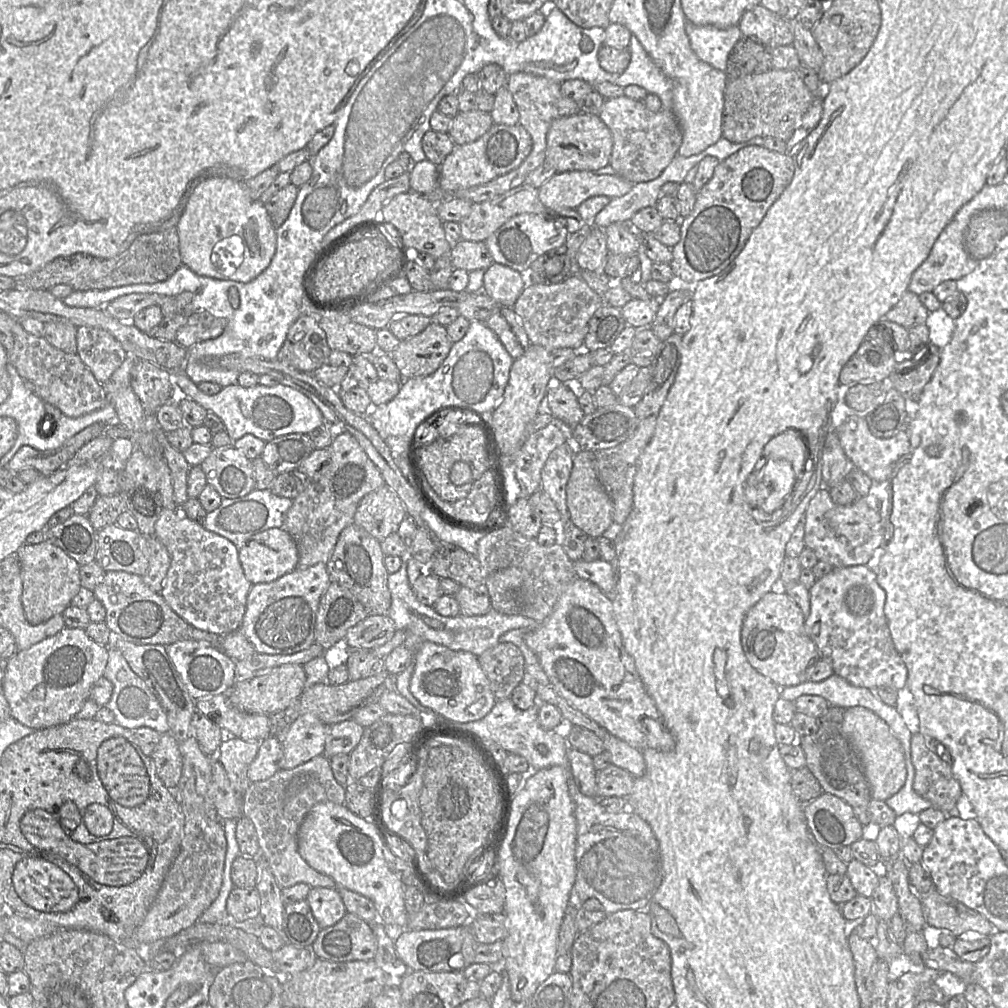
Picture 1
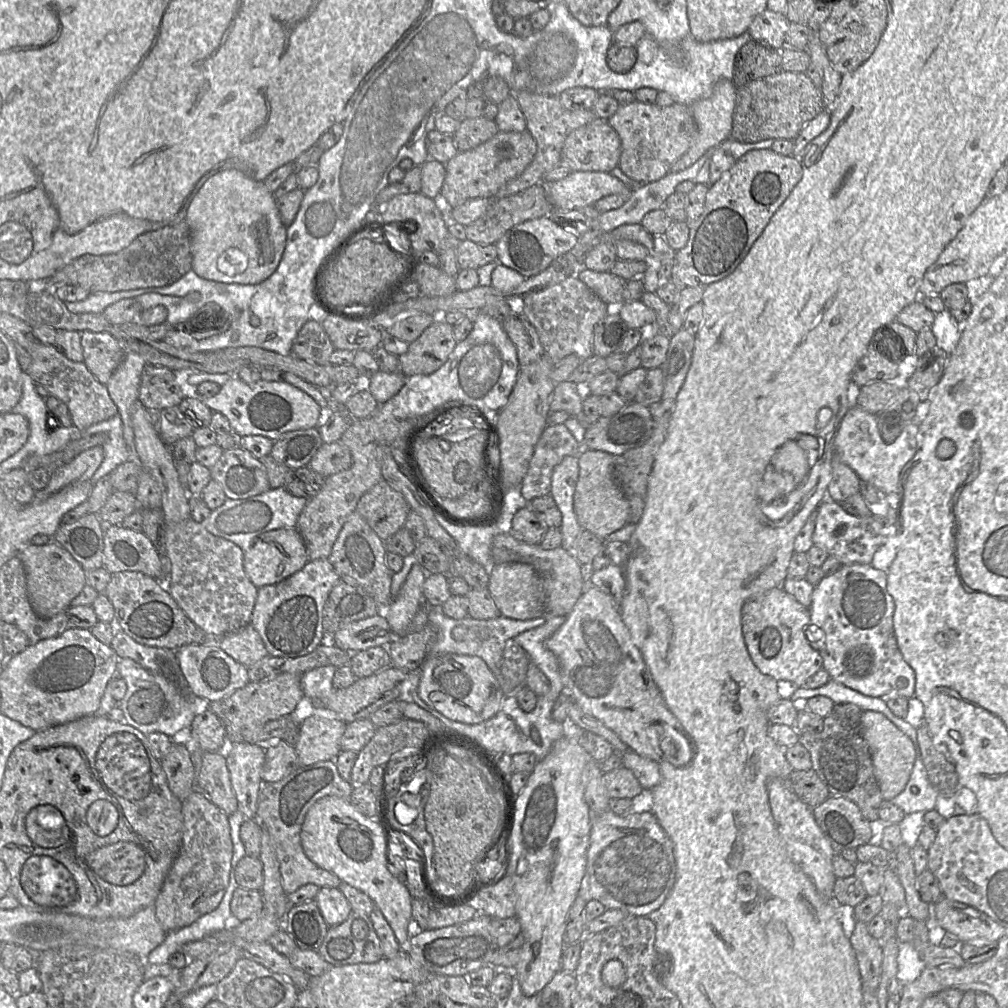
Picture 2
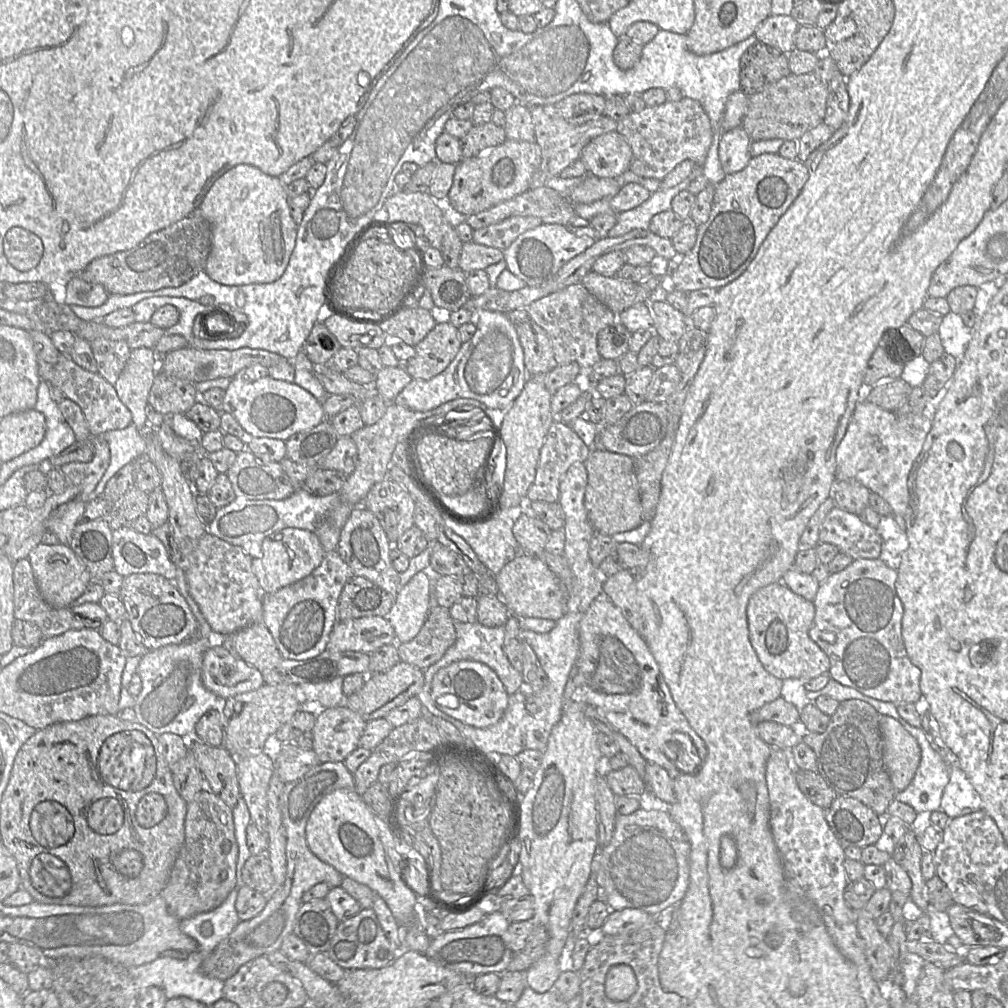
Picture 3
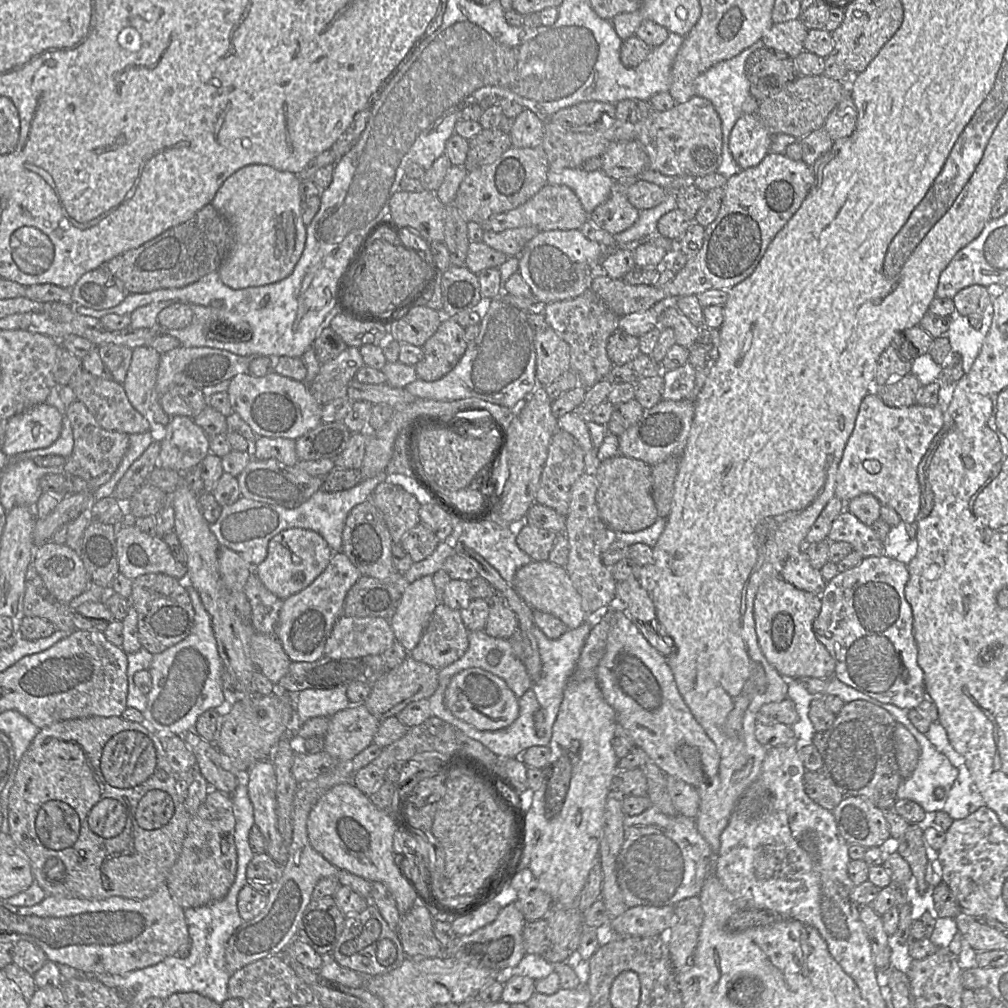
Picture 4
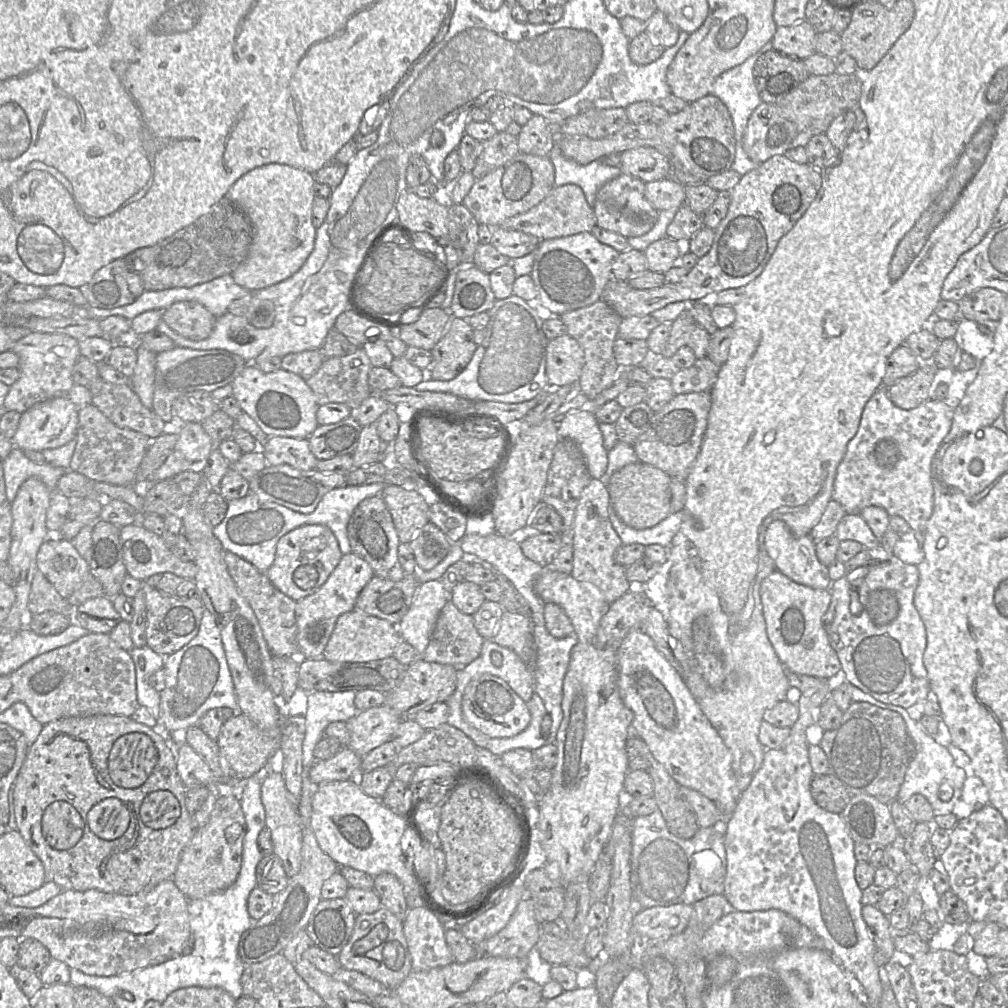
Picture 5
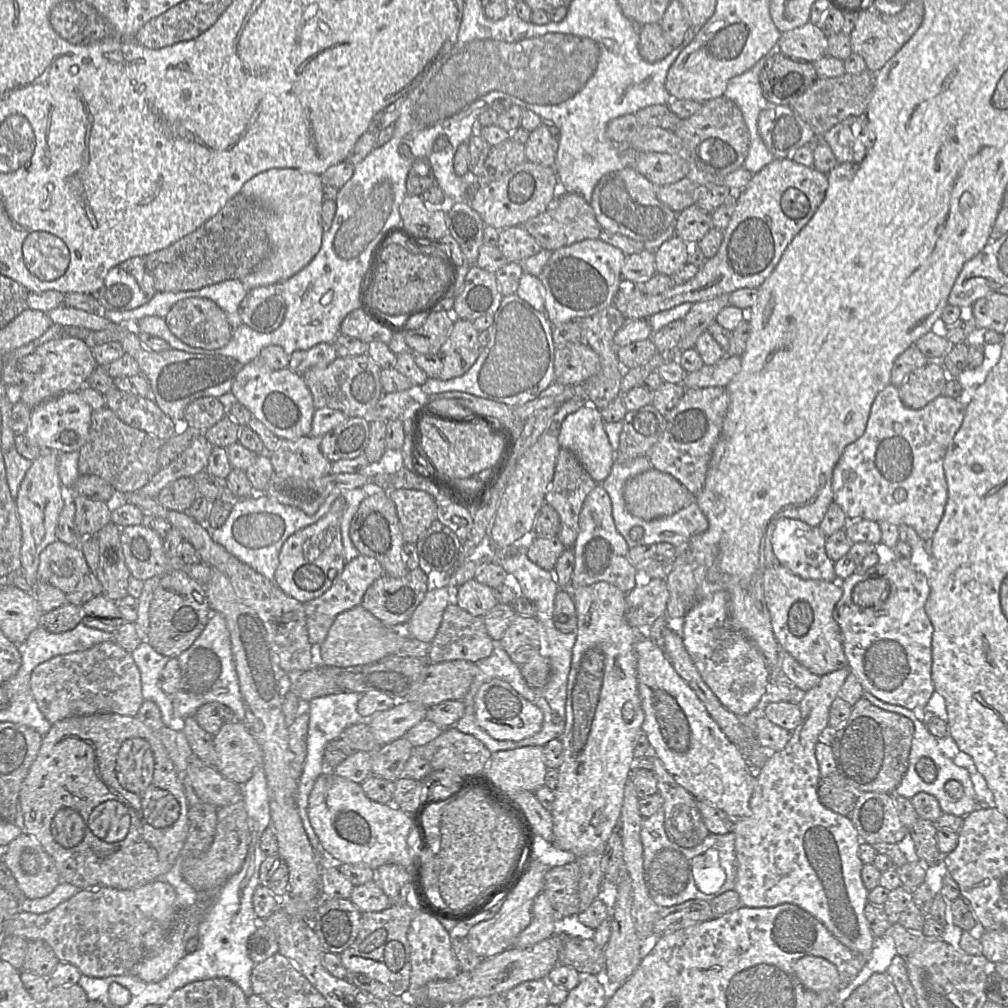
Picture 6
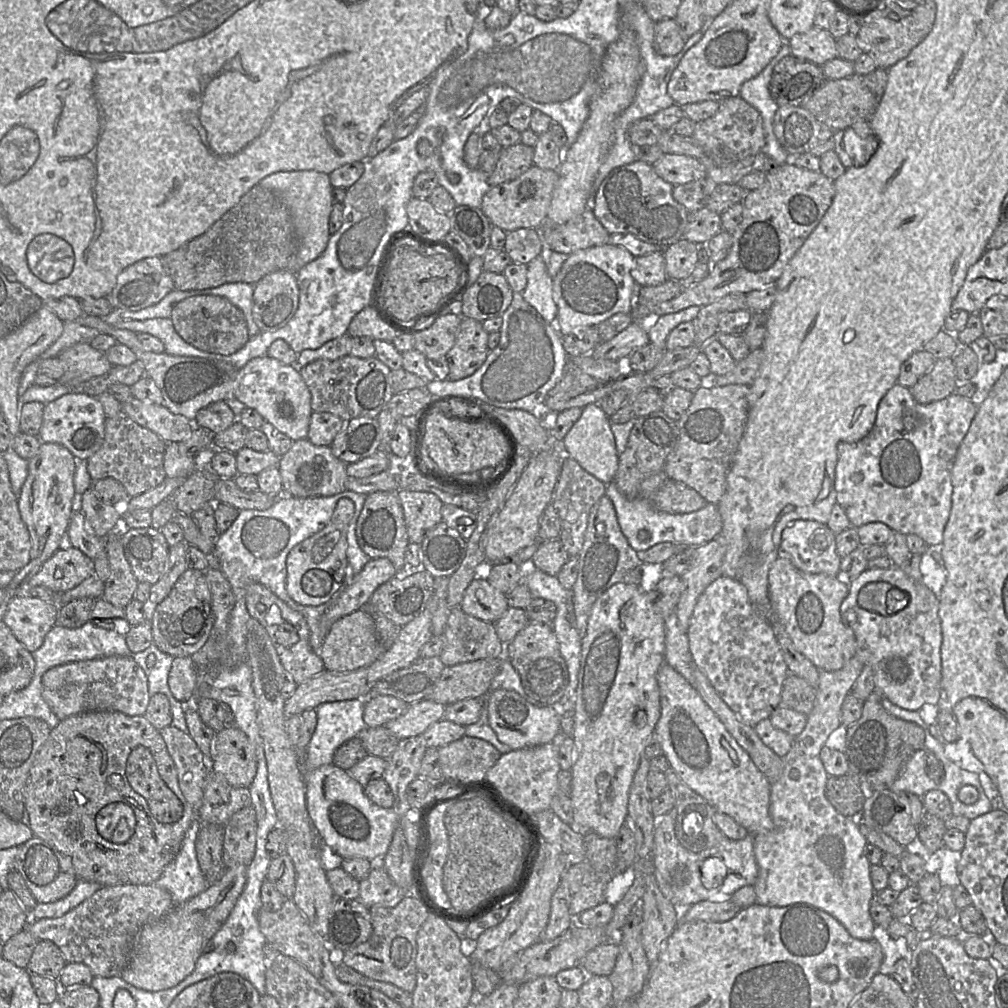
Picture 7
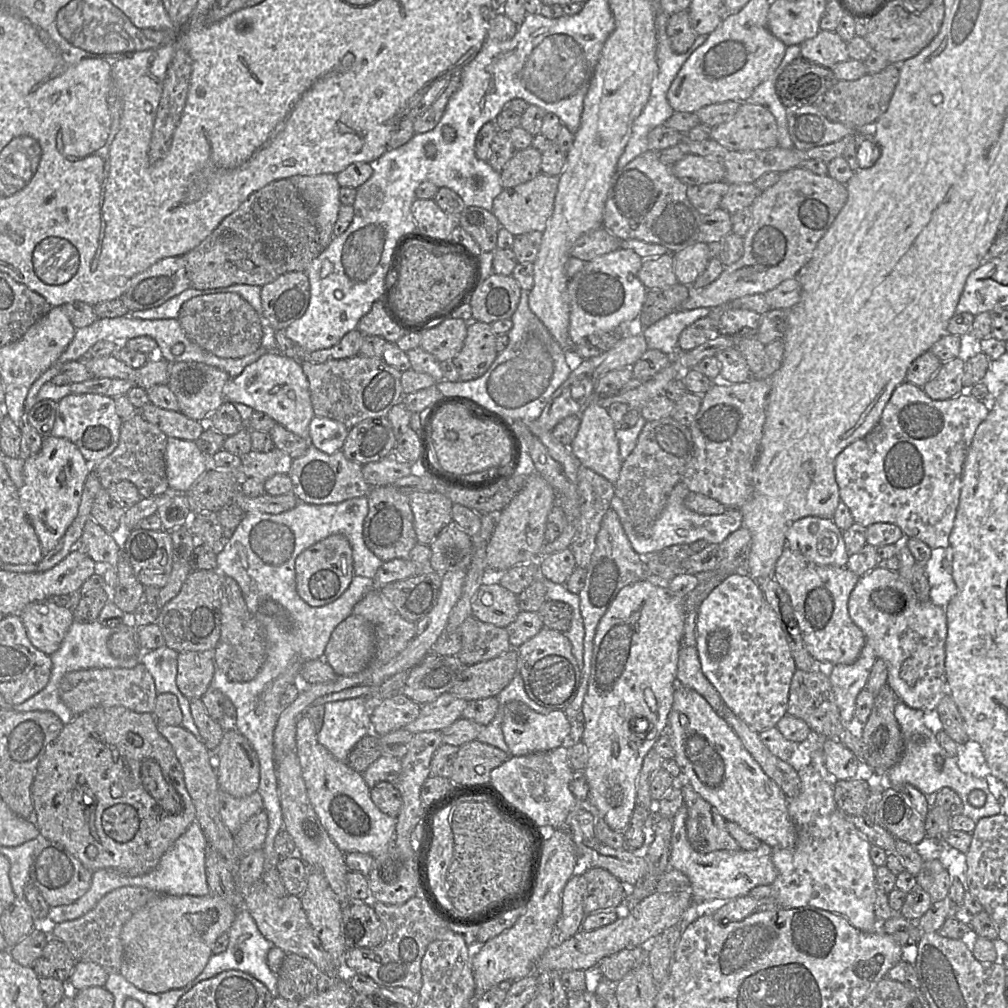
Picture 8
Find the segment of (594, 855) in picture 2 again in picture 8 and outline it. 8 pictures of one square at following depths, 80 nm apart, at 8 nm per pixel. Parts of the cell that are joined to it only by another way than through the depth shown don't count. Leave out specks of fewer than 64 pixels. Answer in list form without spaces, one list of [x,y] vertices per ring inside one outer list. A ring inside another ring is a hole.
[[[683,805],[672,818],[669,867],[679,870],[689,878],[689,891],[696,901],[735,899],[748,895],[750,890],[756,886],[771,885],[776,879],[777,870],[772,862],[773,847],[762,842],[756,850],[752,851],[739,849],[697,852],[687,839],[686,818],[687,809]]]

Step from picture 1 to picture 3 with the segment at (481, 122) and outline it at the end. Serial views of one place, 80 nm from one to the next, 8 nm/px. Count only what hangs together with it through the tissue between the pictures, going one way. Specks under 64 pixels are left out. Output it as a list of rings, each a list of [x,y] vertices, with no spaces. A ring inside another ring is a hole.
[[[492,122],[474,125],[466,136],[459,139],[463,159],[477,156],[482,151],[498,146],[507,139],[502,127]]]

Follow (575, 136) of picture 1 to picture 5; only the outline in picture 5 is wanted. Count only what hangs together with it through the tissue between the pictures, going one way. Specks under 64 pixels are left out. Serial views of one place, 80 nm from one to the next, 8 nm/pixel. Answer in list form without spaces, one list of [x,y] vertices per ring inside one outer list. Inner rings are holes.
[[[634,148],[623,151],[620,155],[621,174],[636,177],[645,183],[673,176],[669,159],[654,148]]]

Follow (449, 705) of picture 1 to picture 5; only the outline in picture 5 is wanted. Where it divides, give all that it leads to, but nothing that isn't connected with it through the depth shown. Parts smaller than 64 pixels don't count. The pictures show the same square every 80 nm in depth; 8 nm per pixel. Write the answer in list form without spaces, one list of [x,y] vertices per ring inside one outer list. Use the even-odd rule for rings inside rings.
[[[483,674],[471,680],[465,688],[461,703],[465,719],[476,729],[490,737],[512,737],[530,723],[531,715],[526,702],[503,679]]]

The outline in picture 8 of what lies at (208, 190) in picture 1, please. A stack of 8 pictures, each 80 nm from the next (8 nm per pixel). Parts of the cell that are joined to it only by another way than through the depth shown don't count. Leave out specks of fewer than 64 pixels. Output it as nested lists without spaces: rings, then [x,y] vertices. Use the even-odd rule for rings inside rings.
[[[295,175],[289,180],[298,189],[303,201],[315,218],[320,245],[323,249],[327,248],[333,238],[332,229],[341,206],[339,201],[340,186],[336,175]]]

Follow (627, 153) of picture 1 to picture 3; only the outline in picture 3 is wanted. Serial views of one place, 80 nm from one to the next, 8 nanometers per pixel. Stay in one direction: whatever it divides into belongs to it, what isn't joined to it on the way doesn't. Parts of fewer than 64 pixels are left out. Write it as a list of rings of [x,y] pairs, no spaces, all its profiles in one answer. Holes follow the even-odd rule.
[[[684,97],[680,101],[665,102],[656,107],[647,106],[640,112],[630,112],[616,122],[616,131],[626,139],[632,150],[629,171],[644,178],[654,178],[661,181],[684,160],[691,160],[696,167],[702,168],[713,141],[712,125],[707,113],[698,101],[691,98]]]

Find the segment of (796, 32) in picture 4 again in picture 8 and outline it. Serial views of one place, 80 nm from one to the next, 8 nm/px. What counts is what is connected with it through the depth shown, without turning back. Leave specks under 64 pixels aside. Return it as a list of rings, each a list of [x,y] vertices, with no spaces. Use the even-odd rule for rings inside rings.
[[[820,30],[814,38],[802,42],[799,46],[802,58],[829,69],[850,60],[847,42],[836,32]]]

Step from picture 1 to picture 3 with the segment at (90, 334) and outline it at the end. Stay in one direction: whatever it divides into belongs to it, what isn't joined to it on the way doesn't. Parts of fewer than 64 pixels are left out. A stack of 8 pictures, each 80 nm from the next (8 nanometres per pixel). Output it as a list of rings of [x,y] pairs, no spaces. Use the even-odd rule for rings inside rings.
[[[97,338],[90,342],[98,374],[114,385],[123,371],[131,349],[124,341]]]

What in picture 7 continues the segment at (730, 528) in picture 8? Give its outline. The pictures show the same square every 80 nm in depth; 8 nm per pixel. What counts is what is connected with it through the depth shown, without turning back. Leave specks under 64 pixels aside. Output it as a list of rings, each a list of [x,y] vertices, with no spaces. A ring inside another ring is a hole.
[[[615,481],[606,484],[606,495],[613,503],[622,533],[636,552],[647,550],[662,542],[696,547],[715,539],[722,530],[723,523],[718,507],[709,502],[697,511],[682,514],[666,513],[654,508],[648,500],[641,499],[640,497],[633,500],[626,498],[618,490]],[[639,530],[648,532],[646,540],[642,541],[638,538]]]

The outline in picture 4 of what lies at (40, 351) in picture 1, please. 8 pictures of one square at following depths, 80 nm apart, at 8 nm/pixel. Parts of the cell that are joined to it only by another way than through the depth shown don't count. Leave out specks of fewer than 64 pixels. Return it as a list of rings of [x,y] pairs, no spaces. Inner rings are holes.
[[[80,369],[67,384],[74,392],[78,401],[83,403],[104,429],[125,434],[146,433],[152,430],[152,419],[140,414],[130,403],[121,383],[92,375]]]

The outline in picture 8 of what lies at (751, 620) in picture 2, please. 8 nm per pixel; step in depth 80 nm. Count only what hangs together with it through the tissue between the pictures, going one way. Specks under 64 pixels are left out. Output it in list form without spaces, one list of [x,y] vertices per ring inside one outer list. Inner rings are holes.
[[[787,546],[776,562],[774,579],[790,597],[806,650],[822,667],[854,663],[866,644],[865,634],[853,622],[848,612],[848,600],[859,578],[860,576],[847,567],[817,565]]]

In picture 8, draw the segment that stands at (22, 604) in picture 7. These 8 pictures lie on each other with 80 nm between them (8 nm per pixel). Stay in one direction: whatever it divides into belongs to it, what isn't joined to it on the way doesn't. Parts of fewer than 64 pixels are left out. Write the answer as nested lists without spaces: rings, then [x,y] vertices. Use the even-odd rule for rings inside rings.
[[[52,600],[30,603],[19,616],[32,645],[47,655],[58,650],[74,623],[71,607]]]

